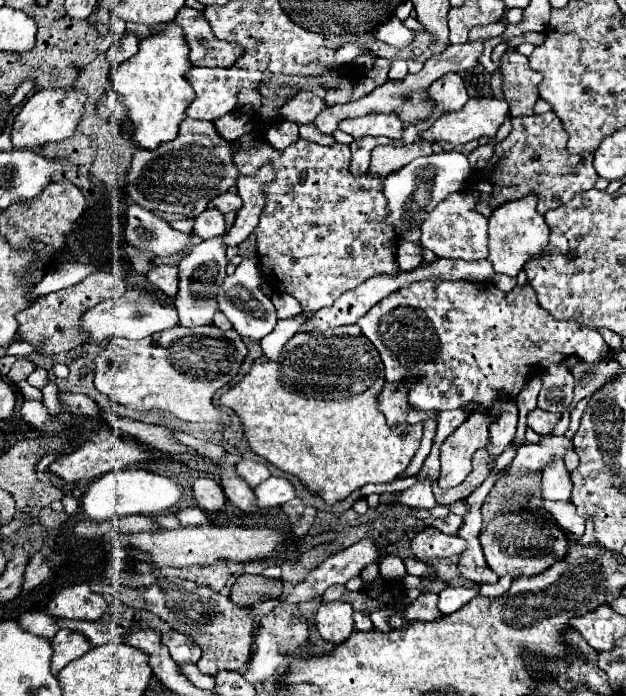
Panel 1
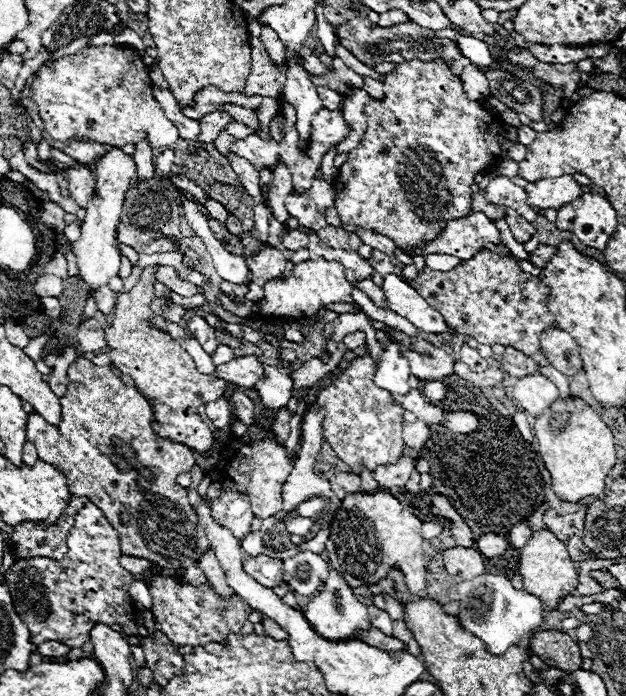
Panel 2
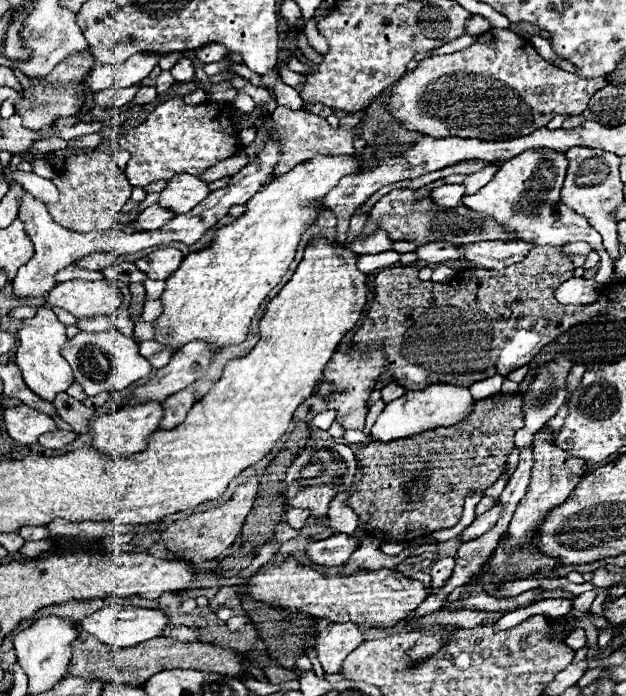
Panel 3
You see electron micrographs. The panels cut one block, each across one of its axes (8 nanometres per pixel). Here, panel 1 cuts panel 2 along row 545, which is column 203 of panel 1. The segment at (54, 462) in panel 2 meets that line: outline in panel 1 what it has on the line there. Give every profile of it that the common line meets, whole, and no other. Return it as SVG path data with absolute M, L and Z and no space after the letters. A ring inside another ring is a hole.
M184 118L176 140L156 150L136 150L128 172L128 196L146 210L198 216L214 196L224 194L238 180L234 148L216 132L214 122Z

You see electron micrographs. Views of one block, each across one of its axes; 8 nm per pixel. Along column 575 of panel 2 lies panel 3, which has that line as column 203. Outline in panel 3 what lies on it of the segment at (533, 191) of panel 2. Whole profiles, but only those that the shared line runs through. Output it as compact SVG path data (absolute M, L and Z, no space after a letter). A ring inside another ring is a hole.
M178 174L168 186L160 192L158 204L164 208L172 208L174 212L190 212L210 194L208 182L194 174Z

